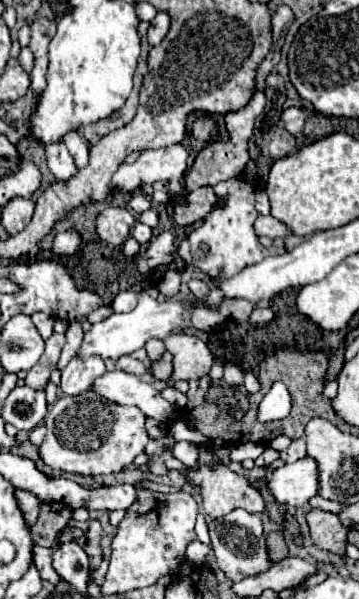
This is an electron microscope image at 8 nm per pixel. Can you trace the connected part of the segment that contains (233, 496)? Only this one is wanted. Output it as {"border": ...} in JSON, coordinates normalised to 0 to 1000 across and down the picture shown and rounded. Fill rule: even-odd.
{"border":[[[554,746],[554,753],[560,753],[560,780],[554,780],[554,786],[532,783],[532,800],[560,813],[565,850],[588,866],[610,866],[666,846],[688,850],[694,856],[733,856],[738,853],[738,836],[733,836],[727,823],[694,806],[688,796],[649,790],[627,776],[604,776],[599,783],[582,783],[582,753],[571,746]]]}

